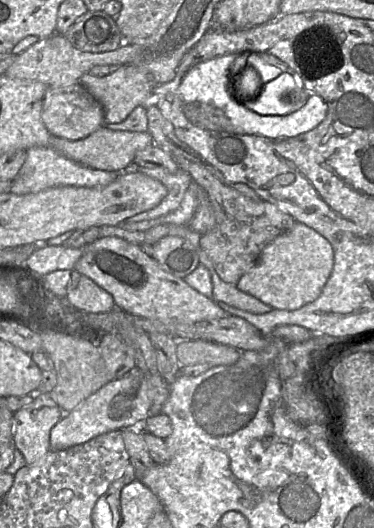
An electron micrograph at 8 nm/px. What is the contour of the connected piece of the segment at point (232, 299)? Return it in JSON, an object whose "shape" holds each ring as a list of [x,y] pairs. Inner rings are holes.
{"shape":[[[207,268],[213,284],[213,297],[216,302],[223,302],[235,308],[248,311],[254,314],[264,314],[274,308],[263,303],[256,297],[240,291],[236,285],[224,282],[214,268]]]}

